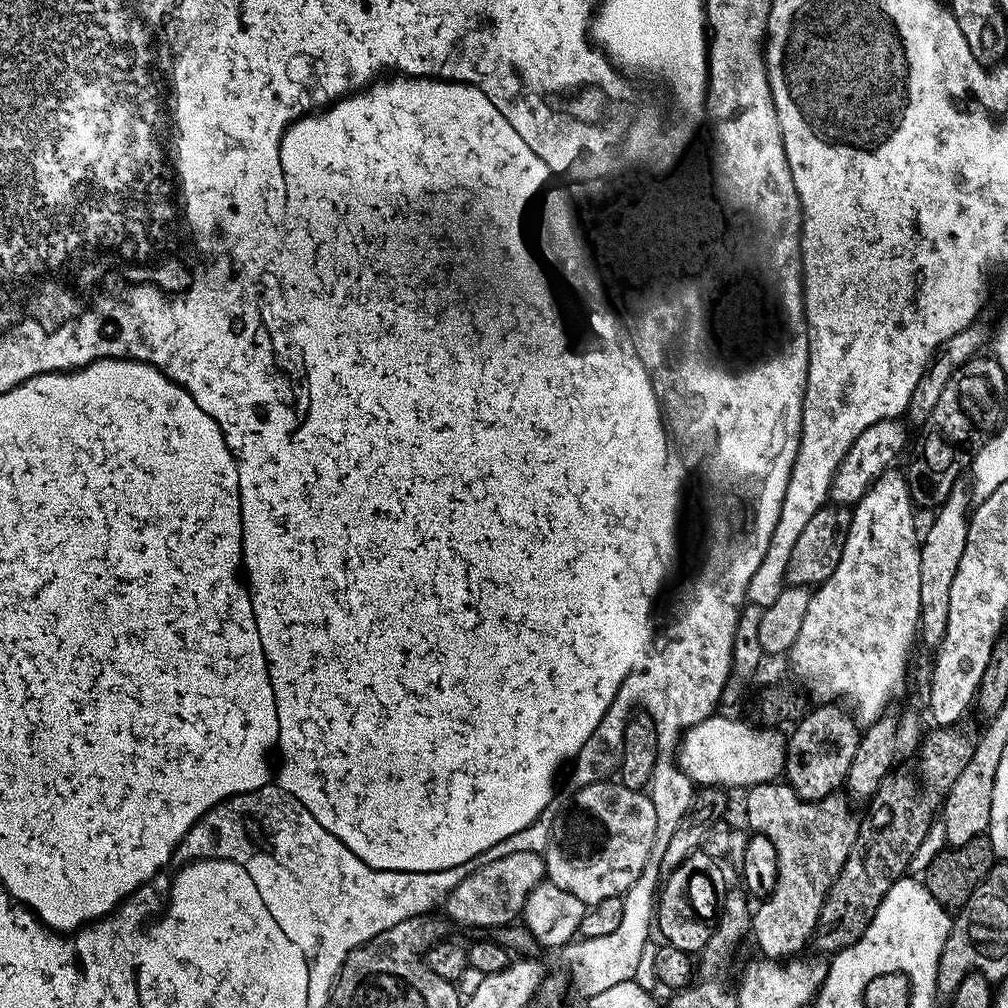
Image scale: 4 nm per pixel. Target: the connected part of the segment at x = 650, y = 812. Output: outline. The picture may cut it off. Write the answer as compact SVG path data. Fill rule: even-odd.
M611 779L596 780L584 788L576 788L576 804L580 807L580 817L576 824L584 828L584 841L580 841L580 832L572 828L572 824L560 814L547 833L546 847L543 849L544 871L547 879L562 890L574 894L586 906L602 902L602 898L623 896L628 887L642 874L646 862L650 858L650 850L656 841L658 830L658 814L654 810L651 795L644 790L630 790L625 784L613 782Z

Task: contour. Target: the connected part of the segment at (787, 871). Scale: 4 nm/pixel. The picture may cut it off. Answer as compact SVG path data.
M769 782L754 784L747 789L744 800L744 816L752 827L753 833L770 838L774 842L774 850L778 854L778 878L772 893L755 905L752 913L751 935L756 935L756 944L763 955L770 960L787 961L795 957L816 935L816 925L820 922L820 911L824 905L826 894L838 878L846 858L850 854L850 846L854 846L854 838L861 828L861 821L856 821L852 808L848 805L849 797L844 794L833 794L824 800L803 800L787 782Z

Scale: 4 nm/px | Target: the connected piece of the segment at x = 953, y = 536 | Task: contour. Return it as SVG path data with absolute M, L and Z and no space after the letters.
M957 482L950 490L945 504L935 509L928 533L920 541L920 573L922 586L918 590L920 599L919 639L929 650L939 648L946 634L946 622L950 618L950 585L954 574L958 574L958 562L962 562L962 550L966 550L966 534L970 519L970 492L963 483Z

